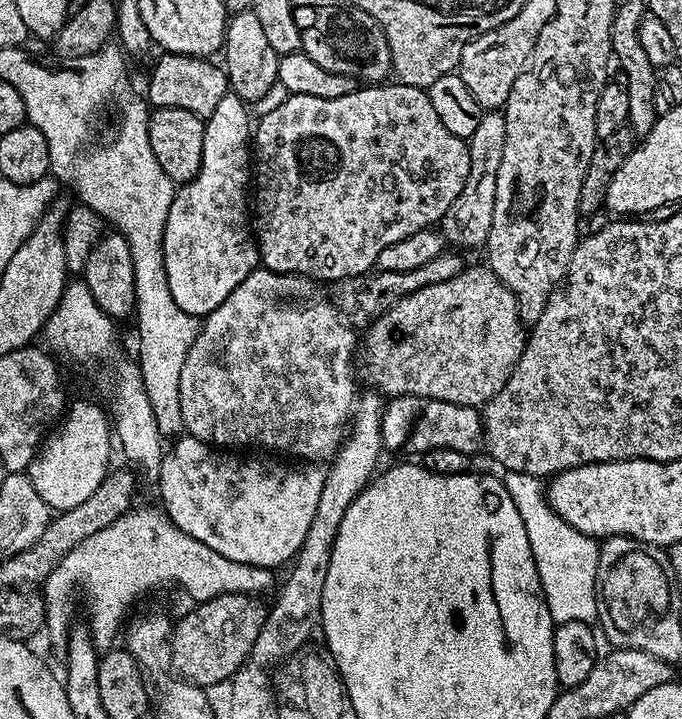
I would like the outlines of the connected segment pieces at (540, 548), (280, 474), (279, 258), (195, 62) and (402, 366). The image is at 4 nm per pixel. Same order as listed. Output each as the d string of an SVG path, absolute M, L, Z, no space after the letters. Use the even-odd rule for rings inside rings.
M509 471L503 477L503 482L508 487L510 498L514 498L514 506L518 506L518 514L522 514L522 526L526 526L526 538L530 538L530 550L534 554L544 601L552 615L553 625L562 624L562 618L568 616L560 614L568 612L560 608L598 608L596 575L600 544L593 537L570 526L570 522L556 513L546 495L546 484L541 477Z
M187 434L181 435L173 444L176 445L174 445L172 449L169 447L167 451L165 451L164 458L161 462L158 490L161 490L164 504L171 518L177 523L174 524L183 532L183 535L196 538L198 542L205 543L206 546L217 551L218 554L224 558L232 559L234 562L248 564L250 567L276 570L279 564L284 564L287 560L289 563L289 561L296 556L303 544L303 539L306 538L307 531L310 529L310 524L314 519L315 507L318 506L321 497L325 475L321 469L312 468L316 466L304 467L308 469L287 468L284 464L267 464L264 460L243 460L243 458L240 457L243 455L233 454L228 450L217 450L213 445L203 444L198 438Z
M385 82L379 86L360 86L351 92L347 92L344 96L338 98L314 98L313 96L293 96L289 95L288 100L281 102L277 108L272 108L260 120L254 128L254 156L255 164L257 158L260 161L256 164L256 176L254 172L254 182L256 178L256 204L254 200L254 237L259 245L259 263L265 268L271 269L272 272L291 272L293 274L303 274L313 278L319 278L321 281L329 282L328 280L340 280L339 282L347 281L349 278L361 277L365 273L371 273L377 267L382 250L386 250L386 246L390 246L394 242L402 242L402 238L406 238L410 234L414 234L423 228L433 227L437 223L436 212L440 216L447 217L452 211L452 203L458 198L458 194L462 194L462 190L466 186L466 174L470 174L470 154L468 146L463 136L455 136L450 134L450 130L446 130L446 126L442 126L442 118L438 118L434 106L430 102L427 91L423 88L415 88L409 84L401 84L399 82ZM312 244L316 248L320 248L320 257L317 260L308 260L308 251L311 250Z
M169 52L161 55L161 60L152 68L152 73L147 73L148 93L146 100L152 103L153 109L157 108L177 108L178 110L190 110L190 114L207 118L212 115L218 102L222 101L224 95L230 92L227 71L219 63L208 58L199 56L183 56L177 52Z
M467 267L449 281L426 286L395 301L372 321L372 336L384 340L380 348L380 376L392 394L425 396L455 404L483 406L506 386L520 355L524 353L526 334L516 313L516 300L487 267Z

